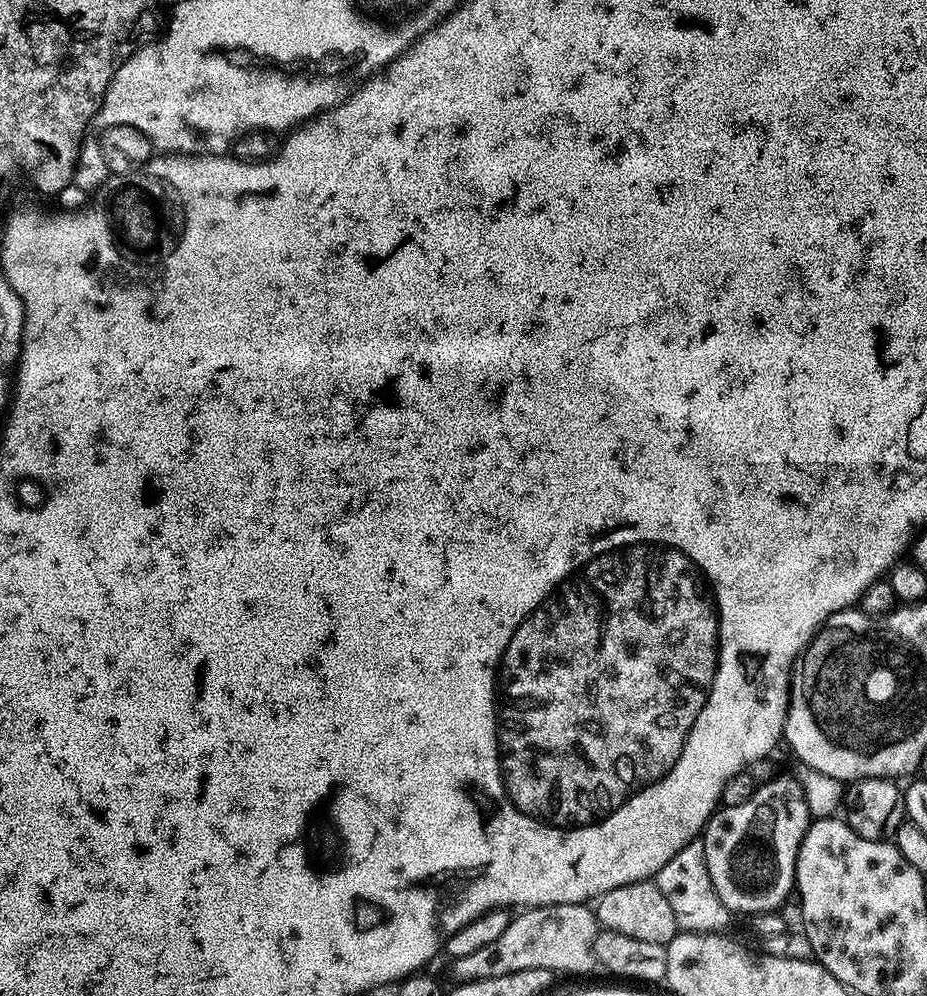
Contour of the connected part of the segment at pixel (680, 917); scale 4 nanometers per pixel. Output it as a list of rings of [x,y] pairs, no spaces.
[[[703,839],[691,840],[662,870],[658,870],[654,877],[658,890],[662,890],[662,898],[670,902],[670,910],[674,910],[677,929],[685,932],[720,932],[730,920],[730,912],[724,906],[721,896],[714,888],[709,870],[705,862],[705,848]]]

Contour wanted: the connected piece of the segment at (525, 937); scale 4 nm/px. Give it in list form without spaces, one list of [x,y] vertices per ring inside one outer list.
[[[547,904],[545,908],[528,908],[521,916],[513,915],[500,937],[482,947],[474,954],[458,957],[451,961],[452,972],[462,980],[485,980],[486,978],[502,978],[506,974],[514,974],[522,970],[549,968],[554,974],[560,972],[588,972],[597,967],[596,956],[592,947],[596,941],[598,925],[596,913],[588,904]]]

